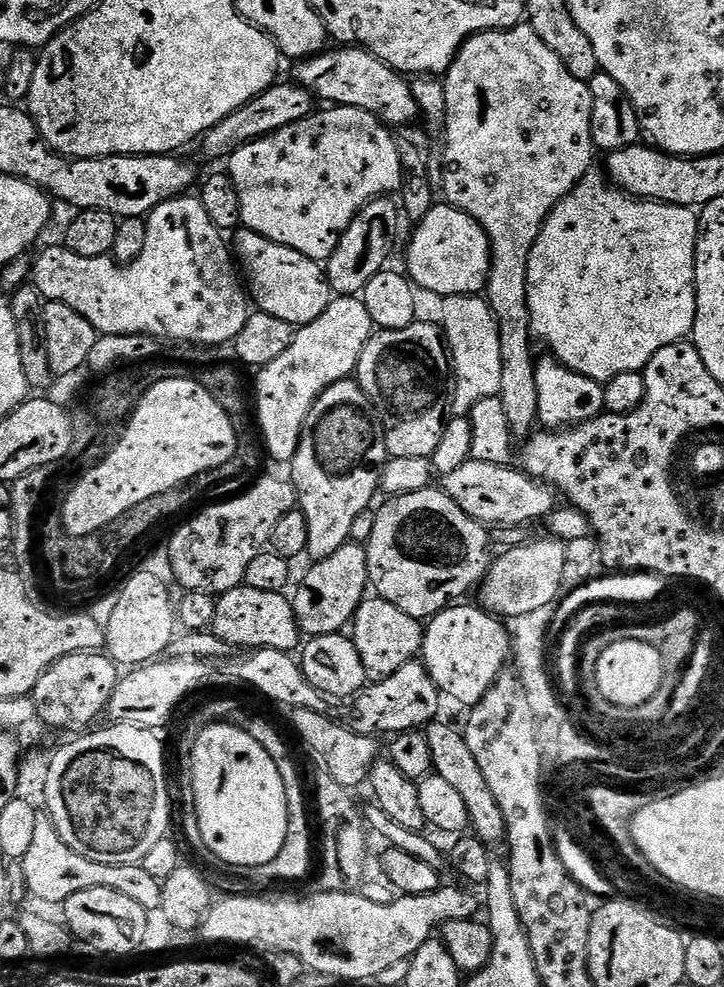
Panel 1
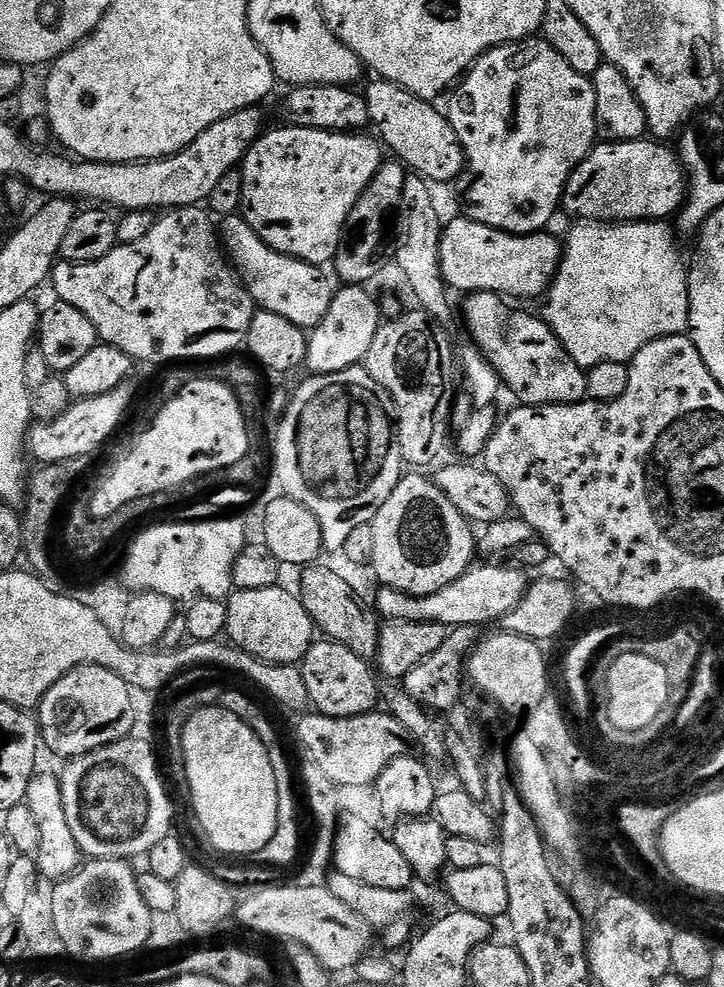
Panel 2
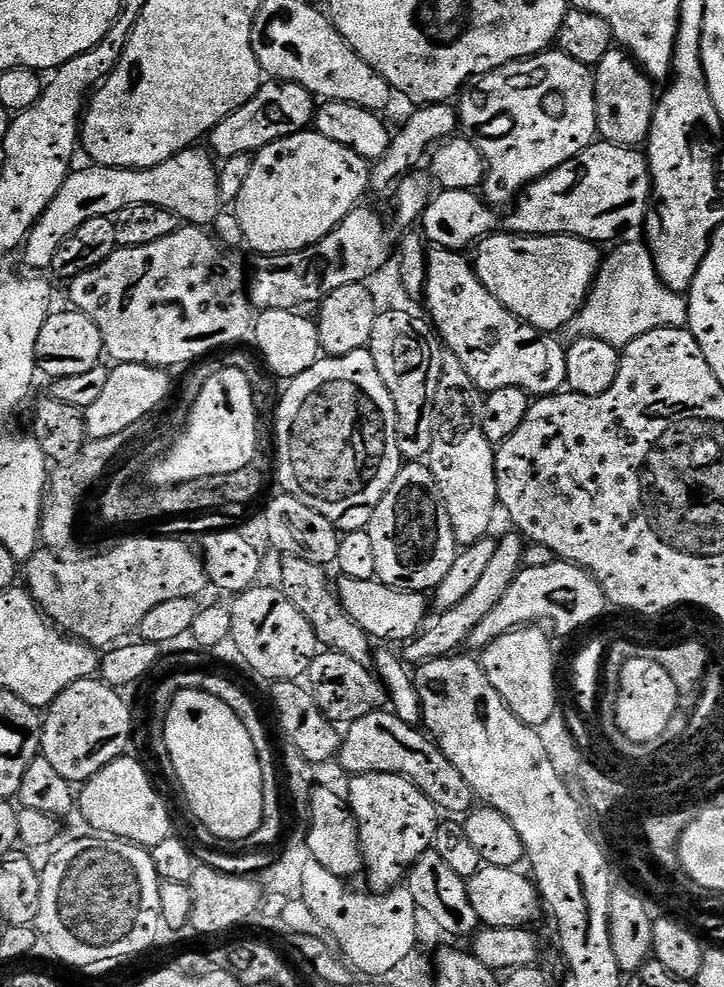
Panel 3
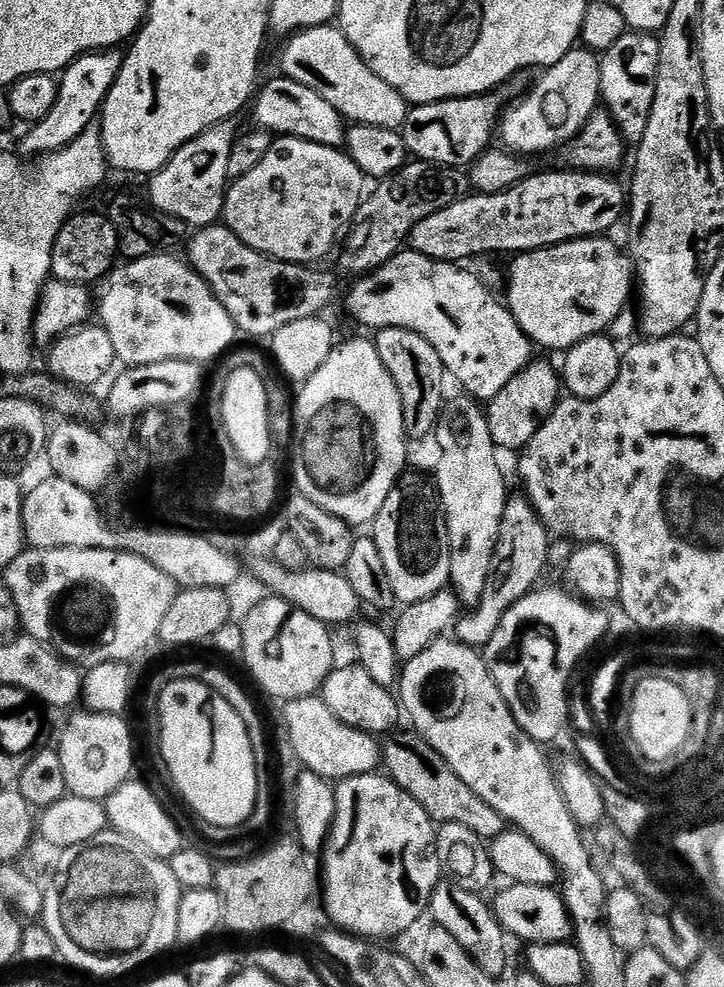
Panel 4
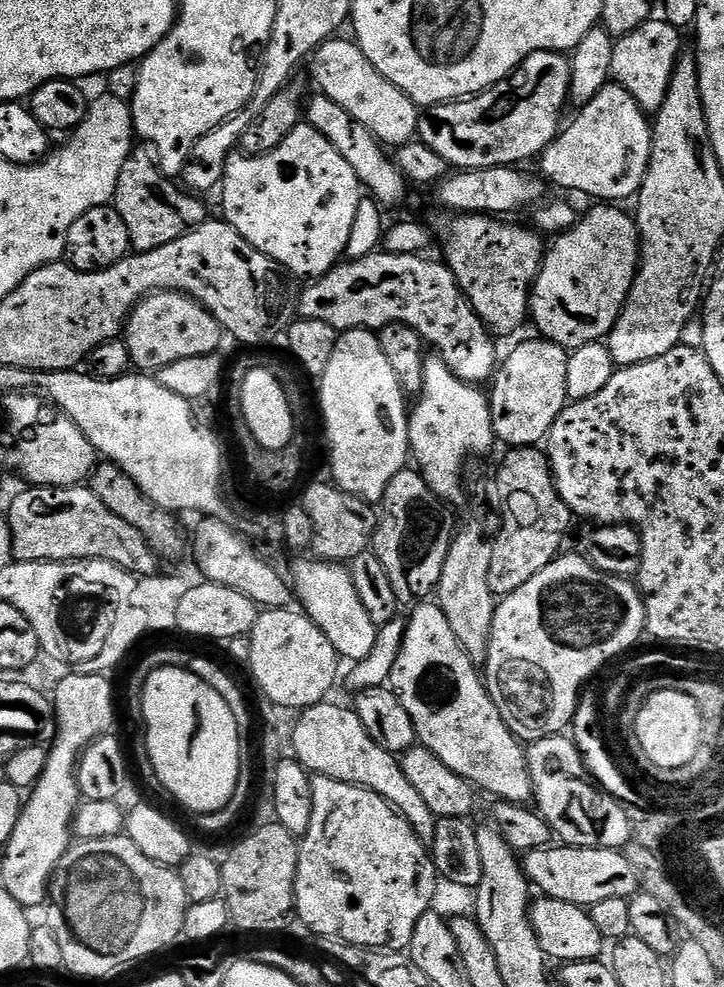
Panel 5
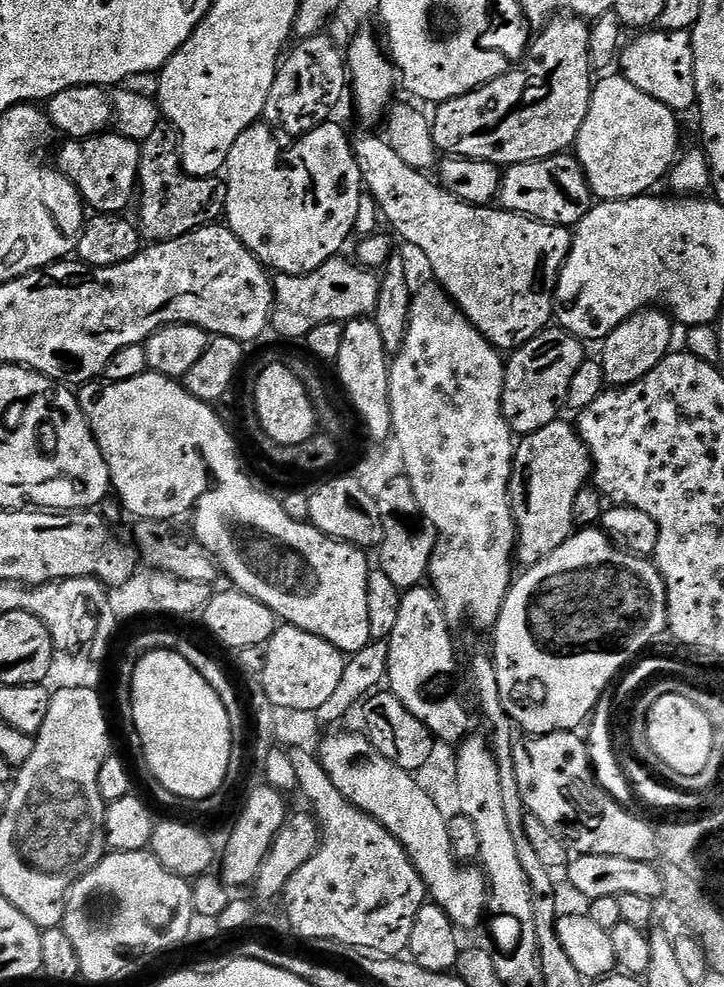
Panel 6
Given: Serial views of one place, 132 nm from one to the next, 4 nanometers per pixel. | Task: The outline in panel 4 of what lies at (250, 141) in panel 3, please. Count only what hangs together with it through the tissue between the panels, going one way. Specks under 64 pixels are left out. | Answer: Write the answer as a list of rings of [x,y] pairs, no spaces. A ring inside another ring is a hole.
[[[279,79],[270,81],[265,88],[263,85],[255,95],[256,120],[260,123],[257,125],[277,137],[297,136],[322,146],[343,149],[346,144],[346,121],[342,113],[334,110],[334,106],[330,106],[330,102],[326,102],[318,90],[310,90],[310,86],[302,86],[302,82]]]

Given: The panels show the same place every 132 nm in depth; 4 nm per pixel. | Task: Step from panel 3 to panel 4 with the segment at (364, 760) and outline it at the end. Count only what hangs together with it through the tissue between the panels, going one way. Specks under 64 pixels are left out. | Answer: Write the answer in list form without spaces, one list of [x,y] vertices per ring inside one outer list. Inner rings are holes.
[[[393,731],[383,737],[383,767],[388,767],[386,772],[391,780],[402,786],[402,790],[406,790],[410,798],[414,798],[414,802],[418,802],[418,806],[426,810],[431,820],[437,825],[458,822],[474,830],[474,834],[478,834],[486,842],[505,832],[506,821],[502,814],[498,814],[498,810],[494,810],[490,802],[482,802],[482,798],[478,798],[478,794],[474,794],[474,790],[470,790],[470,786],[466,786],[466,782],[462,782],[458,774],[454,774],[454,770],[445,762],[442,754],[438,754],[438,750],[430,747],[415,731],[400,731]]]

